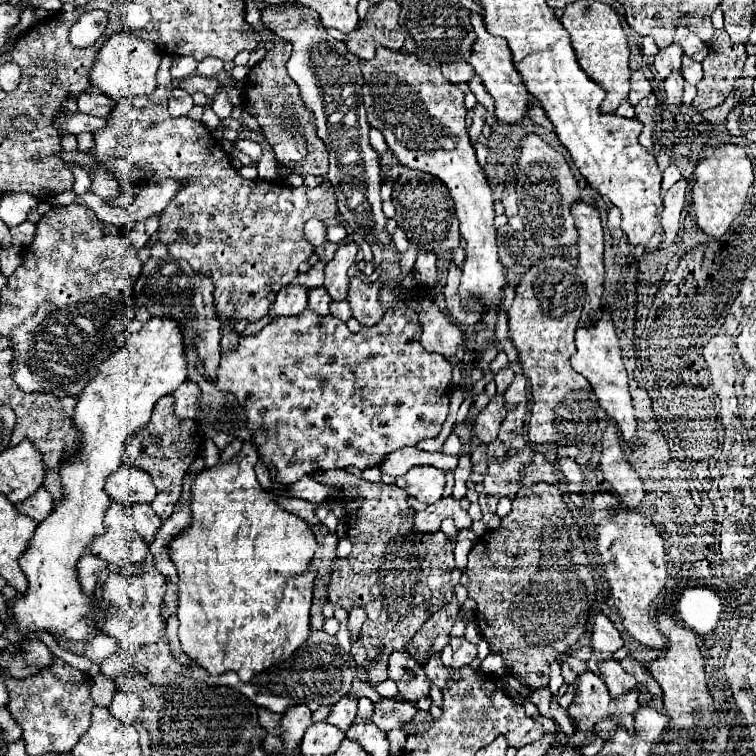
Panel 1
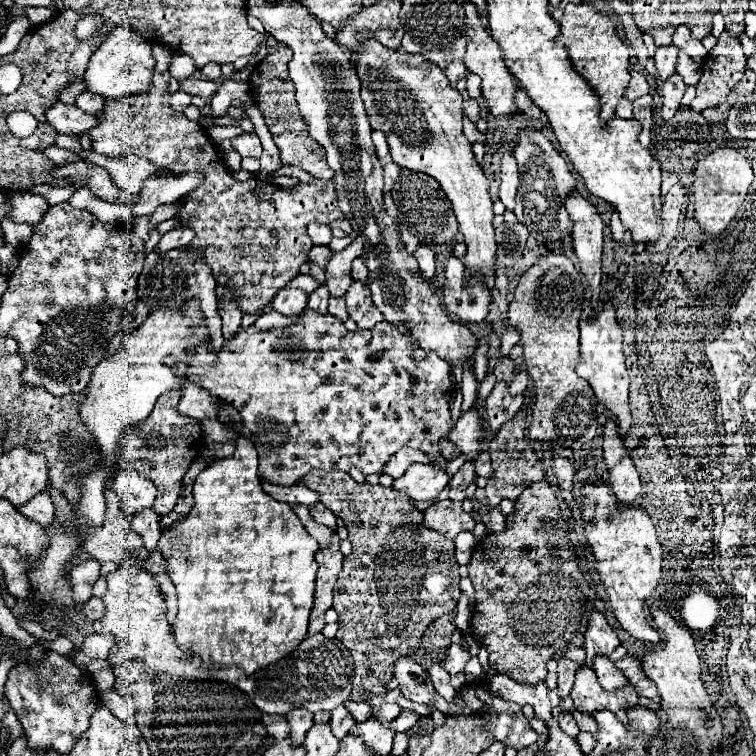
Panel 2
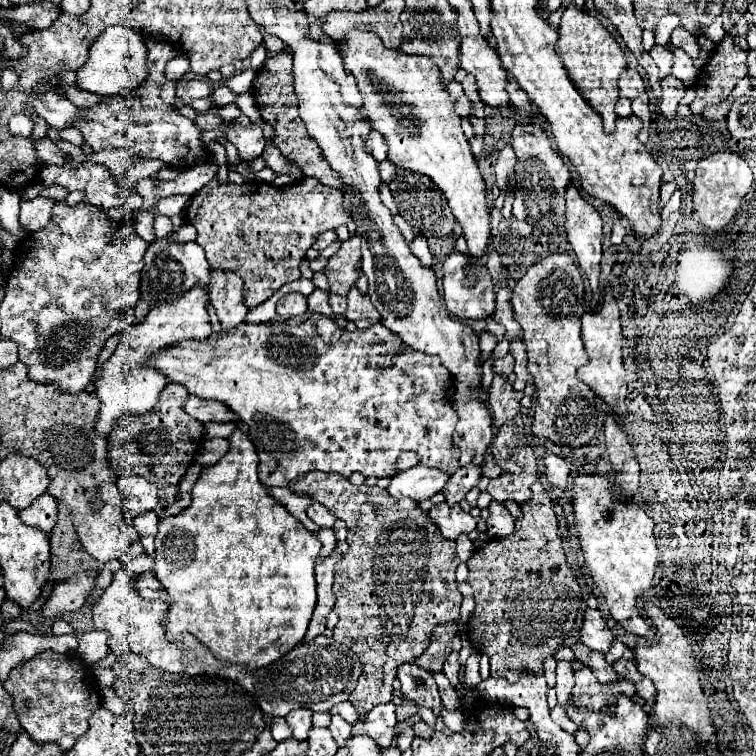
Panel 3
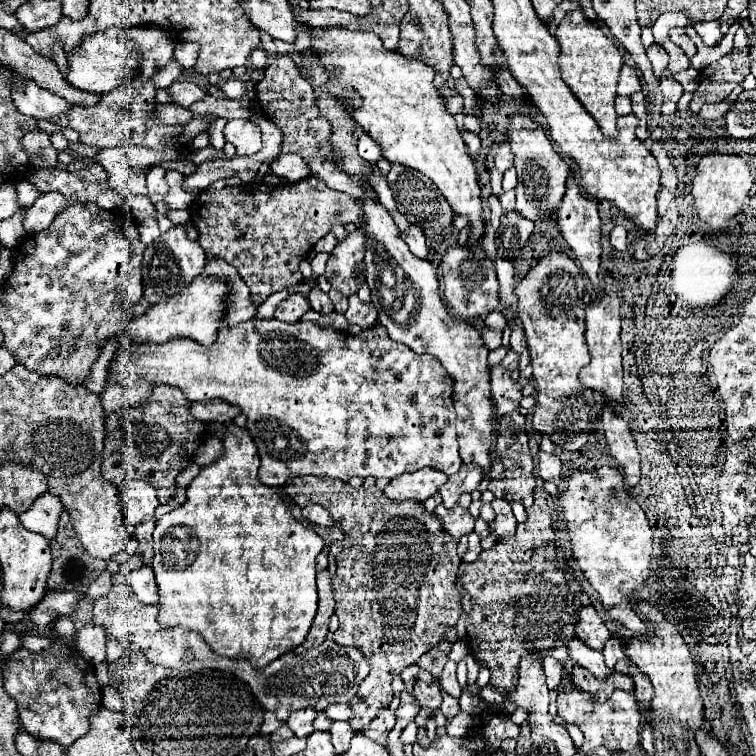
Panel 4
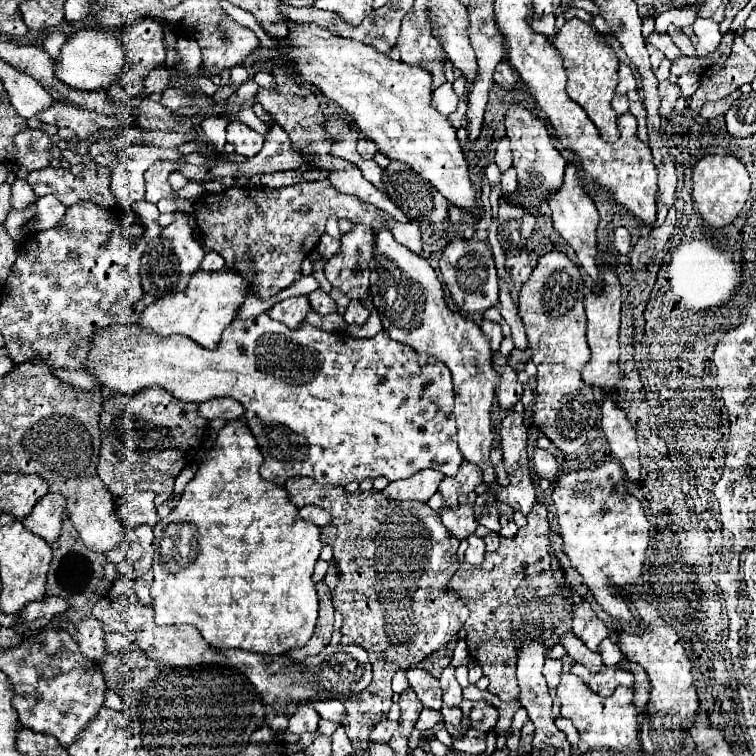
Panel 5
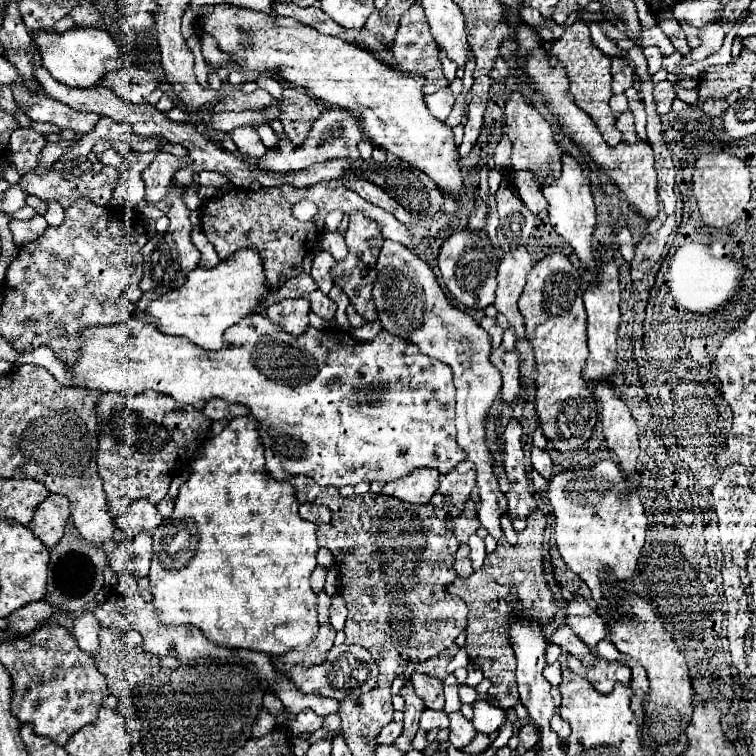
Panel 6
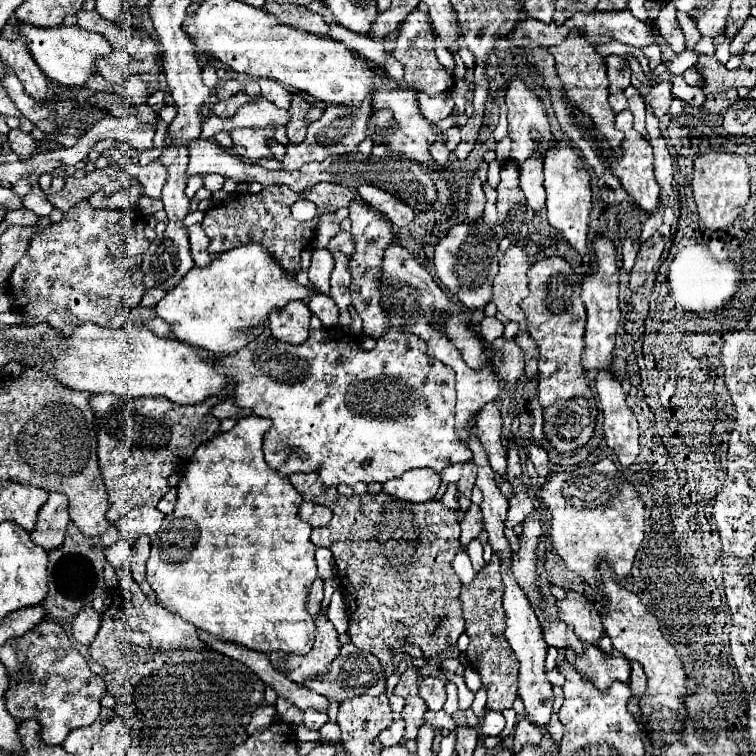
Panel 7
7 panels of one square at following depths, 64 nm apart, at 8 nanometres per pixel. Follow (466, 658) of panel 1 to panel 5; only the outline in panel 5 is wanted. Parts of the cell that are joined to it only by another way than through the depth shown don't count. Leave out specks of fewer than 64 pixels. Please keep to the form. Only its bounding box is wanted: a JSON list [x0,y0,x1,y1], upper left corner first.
[440,666,462,706]

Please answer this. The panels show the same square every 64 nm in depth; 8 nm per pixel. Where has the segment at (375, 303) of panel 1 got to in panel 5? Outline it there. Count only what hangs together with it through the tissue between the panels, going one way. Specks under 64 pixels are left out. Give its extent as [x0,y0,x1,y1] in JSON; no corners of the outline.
[344,300,370,326]

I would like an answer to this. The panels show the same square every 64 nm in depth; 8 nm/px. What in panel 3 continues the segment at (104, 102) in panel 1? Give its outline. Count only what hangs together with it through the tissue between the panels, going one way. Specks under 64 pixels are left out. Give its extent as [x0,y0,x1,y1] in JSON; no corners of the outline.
[64,86,98,108]

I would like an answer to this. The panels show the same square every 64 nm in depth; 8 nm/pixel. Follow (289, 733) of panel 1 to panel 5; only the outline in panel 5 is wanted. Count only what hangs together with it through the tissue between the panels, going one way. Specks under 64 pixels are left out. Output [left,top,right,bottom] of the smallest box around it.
[288,704,320,734]

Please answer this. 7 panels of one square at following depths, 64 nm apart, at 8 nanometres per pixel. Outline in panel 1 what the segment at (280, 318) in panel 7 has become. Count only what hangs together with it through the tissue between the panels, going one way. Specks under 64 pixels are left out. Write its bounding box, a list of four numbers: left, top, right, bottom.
[272,286,308,316]

